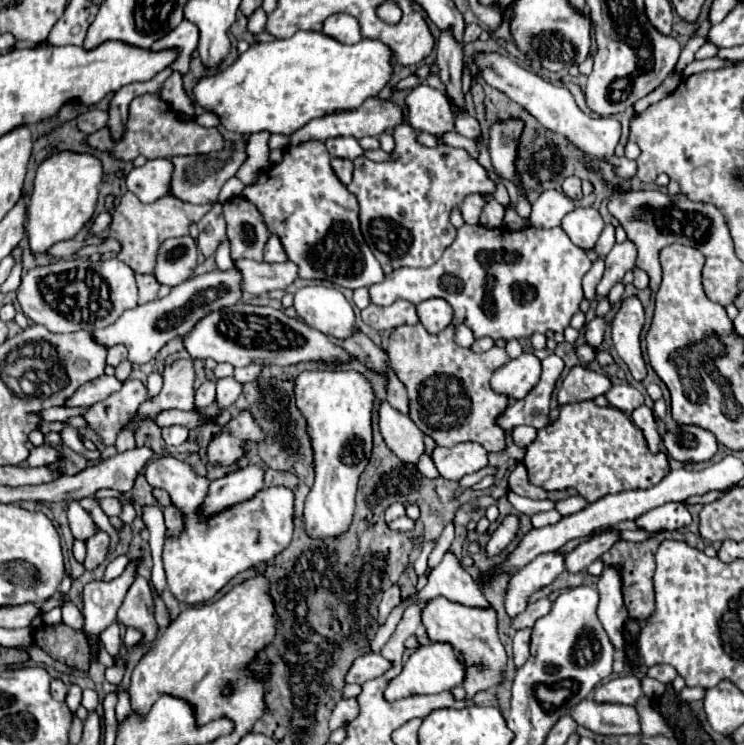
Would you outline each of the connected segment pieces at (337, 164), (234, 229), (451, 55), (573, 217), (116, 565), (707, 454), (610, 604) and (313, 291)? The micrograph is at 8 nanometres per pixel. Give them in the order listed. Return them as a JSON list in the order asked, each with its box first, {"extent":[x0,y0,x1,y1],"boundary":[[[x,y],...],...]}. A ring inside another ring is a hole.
[{"extent":[332,158,354,184],"boundary":[[[332,158],[332,168],[336,172],[336,176],[342,180],[342,184],[350,184],[352,182],[352,170],[354,164],[350,160],[342,160],[342,158]]]},{"extent":[224,196,268,262],"boundary":[[[236,196],[224,202],[224,218],[228,224],[228,240],[232,250],[232,260],[250,258],[262,262],[262,250],[268,242],[266,226],[254,204],[244,196]]]},{"extent":[436,30,464,106],"boundary":[[[442,30],[438,38],[438,48],[436,48],[436,64],[440,66],[440,80],[446,86],[448,96],[452,98],[454,104],[464,106],[464,94],[462,94],[462,44],[454,38],[452,30]]]},{"extent":[562,208,604,250],"boundary":[[[574,208],[564,216],[562,230],[578,248],[586,250],[594,248],[600,232],[604,230],[604,220],[596,208]]]},{"extent":[104,554,130,582],"boundary":[[[122,554],[122,556],[116,556],[110,564],[108,564],[108,568],[106,568],[106,574],[104,574],[104,580],[106,582],[110,582],[110,580],[114,580],[114,578],[118,578],[122,572],[124,572],[124,568],[128,566],[128,562],[130,562],[130,558],[126,556],[126,554]]]},{"extent":[662,426,718,462],"boundary":[[[676,426],[662,436],[664,450],[678,462],[704,462],[718,452],[718,442],[712,432],[696,426]]]},{"extent":[598,566,628,650],"boundary":[[[606,566],[600,580],[598,580],[598,592],[600,592],[600,602],[598,602],[598,620],[602,622],[612,646],[616,650],[624,648],[624,622],[628,620],[628,610],[622,600],[622,580],[618,568]]]},{"extent":[294,286,356,340],"boundary":[[[306,286],[294,294],[294,310],[310,328],[326,336],[346,340],[356,332],[356,318],[350,302],[338,288]]]}]

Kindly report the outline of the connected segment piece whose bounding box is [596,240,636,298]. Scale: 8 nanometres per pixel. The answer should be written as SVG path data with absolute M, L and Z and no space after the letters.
M626 240L622 244L614 244L610 254L606 256L606 272L600 284L596 286L596 294L602 298L610 292L610 288L622 280L622 276L634 268L636 262L636 246Z

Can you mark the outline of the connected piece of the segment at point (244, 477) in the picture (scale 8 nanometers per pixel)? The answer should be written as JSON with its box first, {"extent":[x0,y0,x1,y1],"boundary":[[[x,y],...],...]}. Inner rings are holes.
{"extent":[206,464,264,512],"boundary":[[[258,464],[240,468],[210,484],[210,496],[206,498],[206,512],[220,512],[238,500],[248,500],[264,486],[264,470]]]}

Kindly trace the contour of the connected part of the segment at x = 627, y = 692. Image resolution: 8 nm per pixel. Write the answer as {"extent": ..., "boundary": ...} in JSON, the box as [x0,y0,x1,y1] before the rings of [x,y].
{"extent":[592,676,642,704],"boundary":[[[622,676],[614,678],[606,684],[600,684],[592,692],[592,700],[598,704],[634,704],[642,696],[640,680],[636,676]]]}

